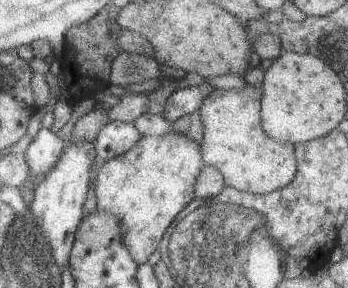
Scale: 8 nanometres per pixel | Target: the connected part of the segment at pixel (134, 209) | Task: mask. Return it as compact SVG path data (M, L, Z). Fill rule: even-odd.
M173 128L164 136L143 137L126 154L102 162L102 165L95 186L99 200L97 208L118 216L125 226L124 242L130 252L139 265L147 263L150 256L159 250L164 235L167 234L176 217L197 197L196 185L206 166L202 145L191 136L177 133Z

